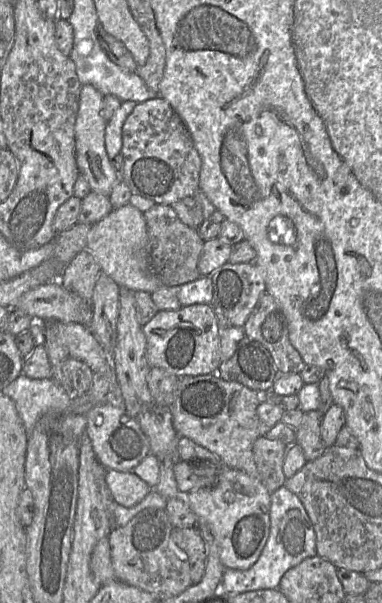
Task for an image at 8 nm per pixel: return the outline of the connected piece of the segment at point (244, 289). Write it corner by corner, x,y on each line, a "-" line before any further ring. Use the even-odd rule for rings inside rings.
225,263
208,277
213,285
212,308
220,308
234,327
242,327
266,292
265,279
254,263

